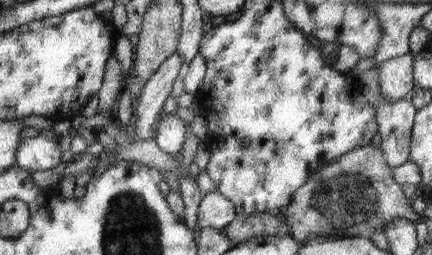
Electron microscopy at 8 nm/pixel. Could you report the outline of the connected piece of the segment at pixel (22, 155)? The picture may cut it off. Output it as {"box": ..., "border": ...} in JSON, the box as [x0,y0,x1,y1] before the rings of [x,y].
{"box":[17,134,61,173],"border":[[[39,134],[17,143],[17,166],[31,173],[49,170],[61,162],[61,148],[55,140]]]}

